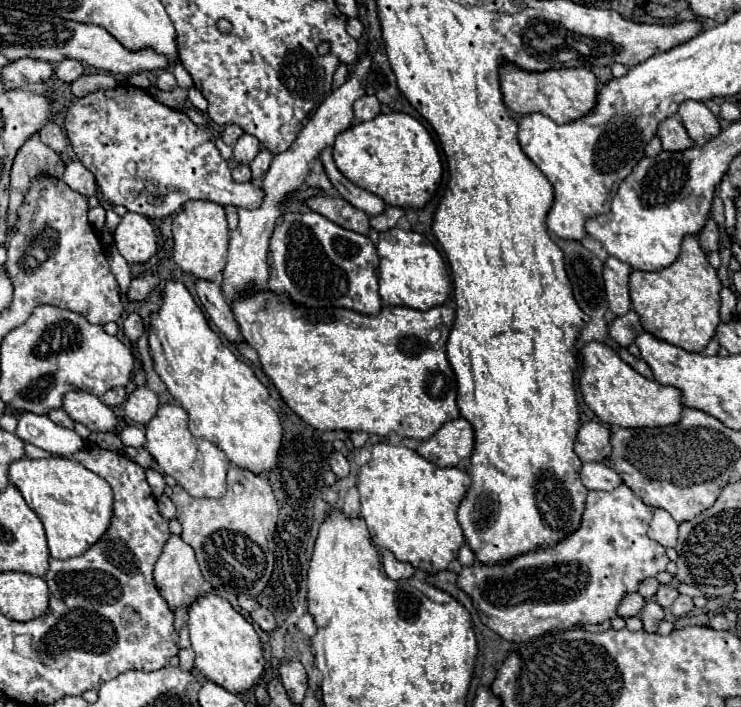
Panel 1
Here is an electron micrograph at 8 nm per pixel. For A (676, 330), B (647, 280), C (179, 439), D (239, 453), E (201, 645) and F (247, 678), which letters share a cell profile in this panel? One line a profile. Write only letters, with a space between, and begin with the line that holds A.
A B
C
D
E F

